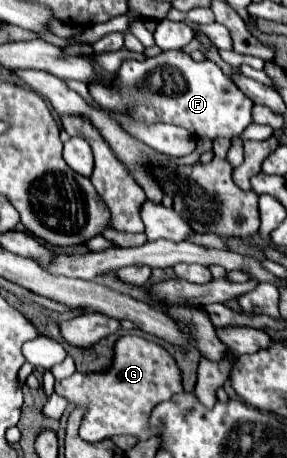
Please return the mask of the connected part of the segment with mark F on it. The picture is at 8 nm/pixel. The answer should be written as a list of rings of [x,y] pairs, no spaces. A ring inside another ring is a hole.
[[[168,50],[144,62],[126,60],[110,86],[90,86],[92,98],[114,112],[128,114],[142,122],[168,122],[190,130],[194,136],[208,138],[234,138],[252,124],[254,102],[210,60],[194,62],[180,50]],[[158,72],[162,90],[152,90],[148,84],[150,74]]]

